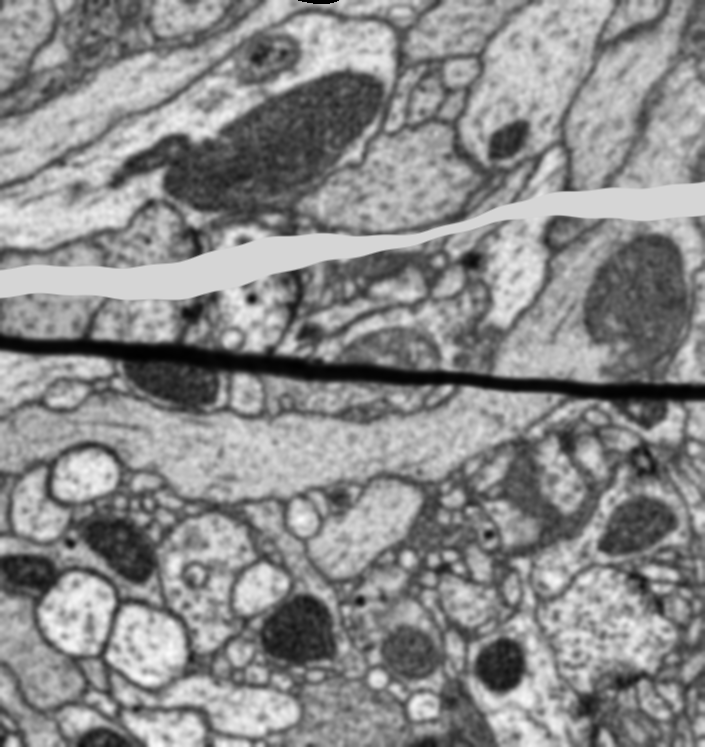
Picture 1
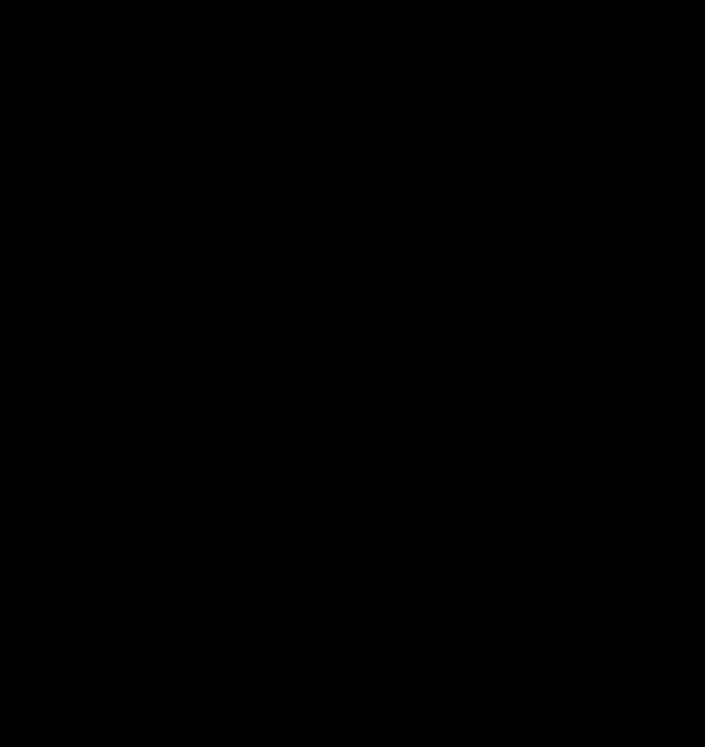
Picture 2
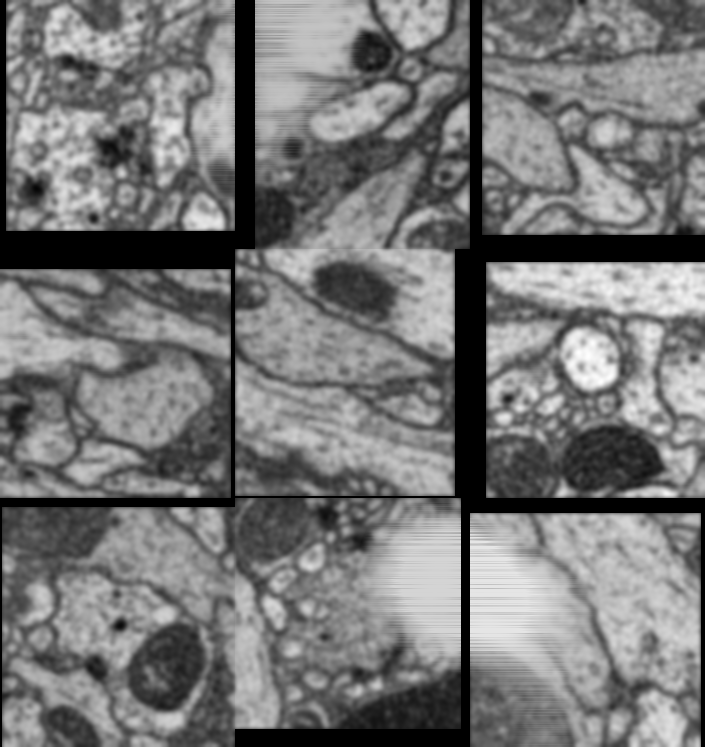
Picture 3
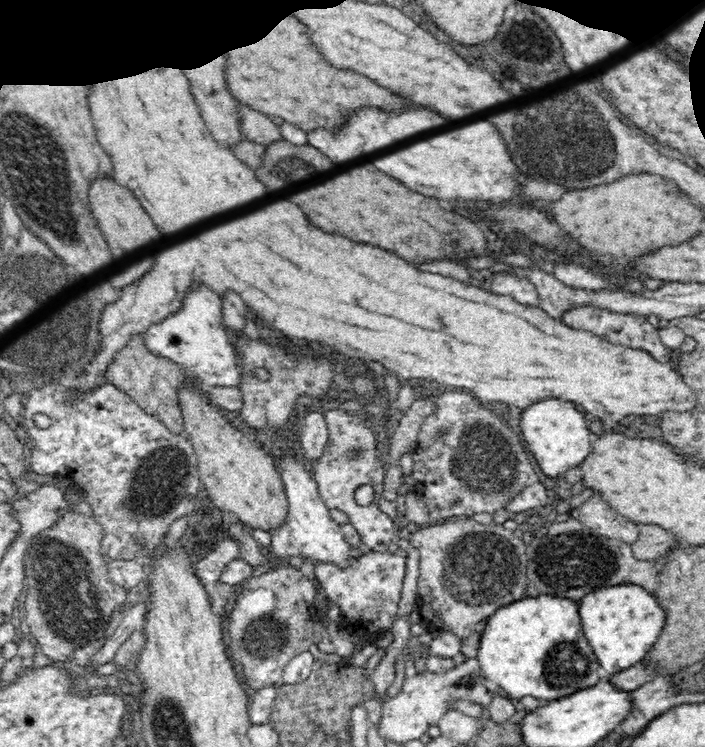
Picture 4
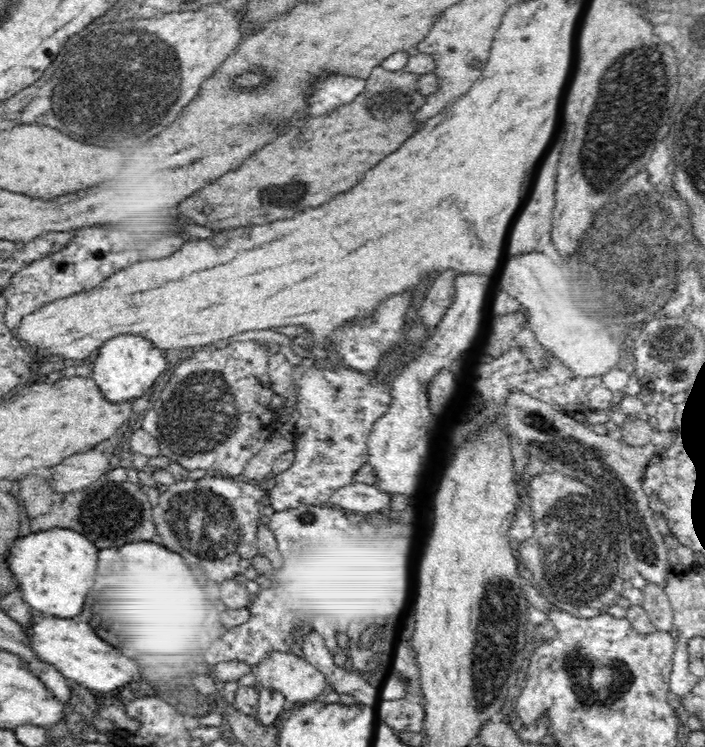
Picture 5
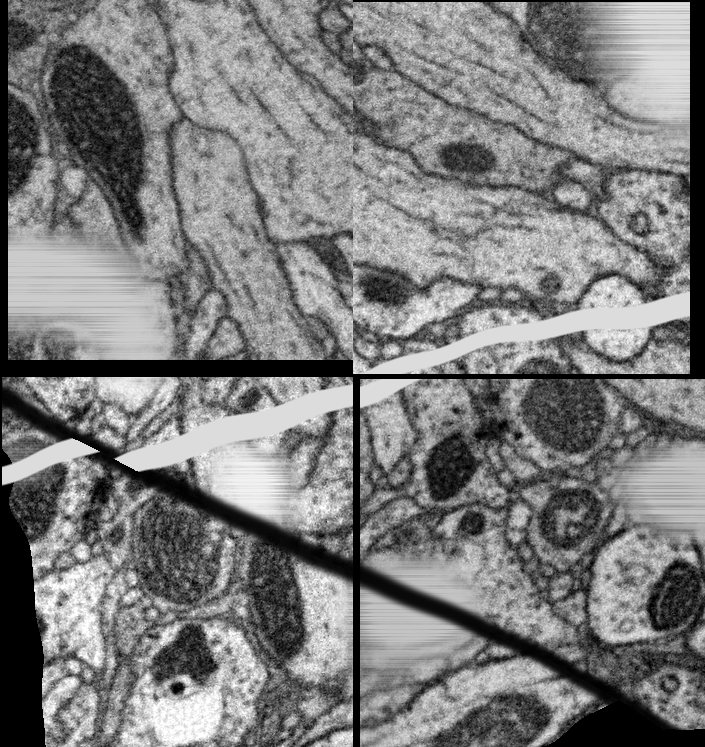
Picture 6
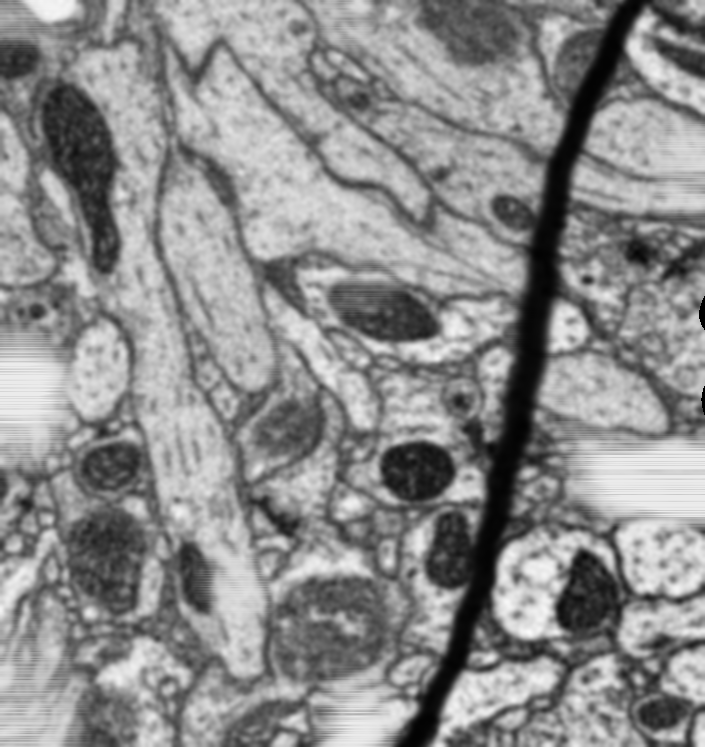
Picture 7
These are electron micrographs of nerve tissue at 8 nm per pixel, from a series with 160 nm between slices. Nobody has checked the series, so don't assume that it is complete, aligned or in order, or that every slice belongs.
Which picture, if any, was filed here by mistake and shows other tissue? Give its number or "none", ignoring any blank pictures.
none

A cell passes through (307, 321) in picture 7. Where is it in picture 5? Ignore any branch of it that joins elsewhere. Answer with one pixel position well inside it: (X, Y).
(401, 456)

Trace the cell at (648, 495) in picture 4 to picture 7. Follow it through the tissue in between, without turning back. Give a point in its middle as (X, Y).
(591, 387)

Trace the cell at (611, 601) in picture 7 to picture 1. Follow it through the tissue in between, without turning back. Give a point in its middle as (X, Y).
(147, 646)

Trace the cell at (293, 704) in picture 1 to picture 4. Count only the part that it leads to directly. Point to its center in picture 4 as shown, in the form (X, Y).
(422, 700)

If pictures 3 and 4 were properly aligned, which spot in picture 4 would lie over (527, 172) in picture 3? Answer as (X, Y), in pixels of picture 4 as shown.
(262, 532)

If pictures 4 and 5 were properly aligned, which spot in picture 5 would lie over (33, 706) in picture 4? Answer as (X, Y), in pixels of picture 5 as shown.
(620, 659)

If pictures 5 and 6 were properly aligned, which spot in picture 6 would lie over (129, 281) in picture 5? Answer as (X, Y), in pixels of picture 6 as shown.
(605, 231)

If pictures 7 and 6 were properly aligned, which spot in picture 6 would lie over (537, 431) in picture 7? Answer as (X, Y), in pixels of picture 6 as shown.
(631, 431)

